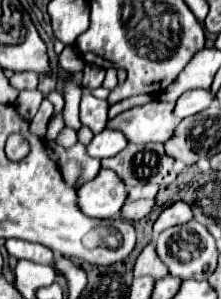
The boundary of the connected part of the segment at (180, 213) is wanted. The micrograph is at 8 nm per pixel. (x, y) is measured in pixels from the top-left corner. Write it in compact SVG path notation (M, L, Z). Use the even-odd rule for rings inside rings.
M177 200L171 206L163 208L163 212L159 214L159 218L153 224L153 234L157 236L165 228L171 228L171 226L177 226L177 224L185 224L189 220L191 220L191 208L189 208L189 204Z

